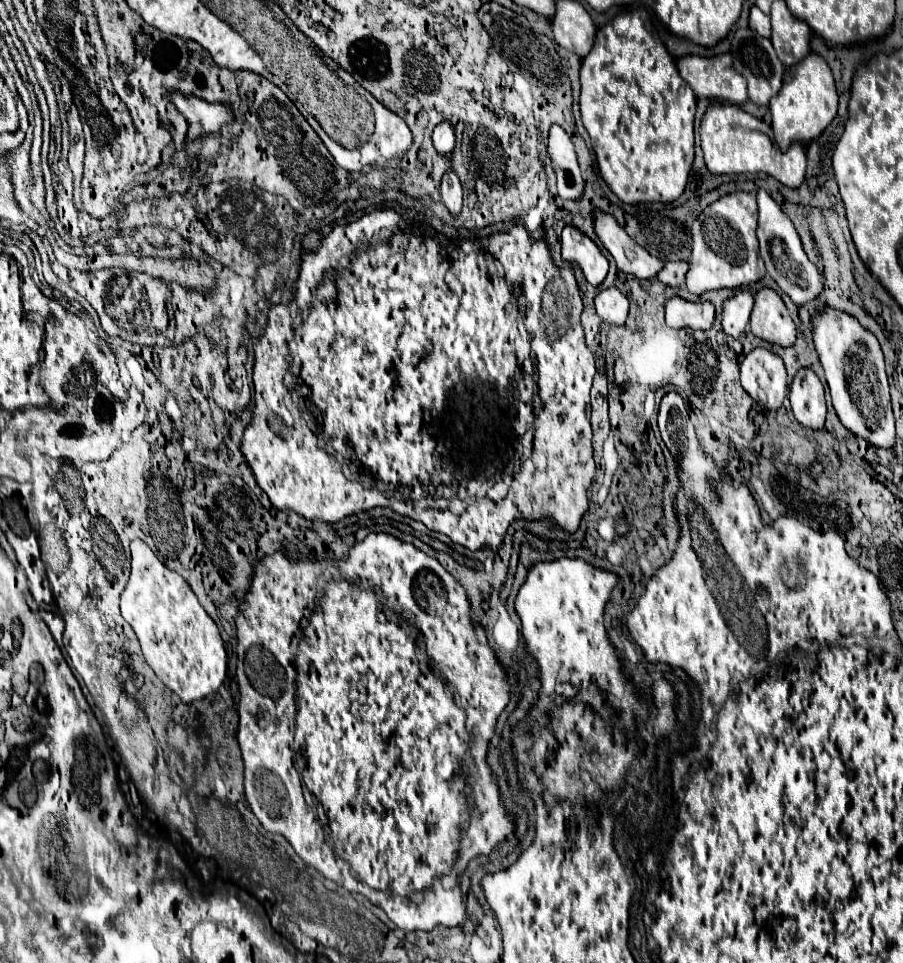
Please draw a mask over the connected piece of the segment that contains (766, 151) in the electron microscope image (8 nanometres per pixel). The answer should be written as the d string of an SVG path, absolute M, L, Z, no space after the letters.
M713 104L701 122L701 148L705 164L711 174L743 174L765 172L789 188L799 188L805 180L805 148L803 144L791 144L791 150L779 152L771 138L771 128L735 104Z

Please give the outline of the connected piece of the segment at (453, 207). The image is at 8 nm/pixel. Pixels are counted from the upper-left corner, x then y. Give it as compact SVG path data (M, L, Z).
M453 170L443 174L443 178L441 178L441 198L443 198L443 202L445 202L445 206L449 208L451 214L461 212L463 188L461 188L461 182L459 182L459 178Z

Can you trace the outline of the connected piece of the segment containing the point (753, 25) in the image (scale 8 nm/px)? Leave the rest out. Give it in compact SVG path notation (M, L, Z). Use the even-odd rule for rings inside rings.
M757 6L751 8L749 28L753 32L757 32L759 36L763 36L763 38L771 38L771 18L767 14L761 14L761 10Z

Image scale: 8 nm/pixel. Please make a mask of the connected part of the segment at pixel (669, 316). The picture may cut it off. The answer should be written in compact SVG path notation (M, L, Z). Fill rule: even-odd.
M673 296L665 304L665 320L671 328L709 330L715 322L715 308L711 302L687 302Z

